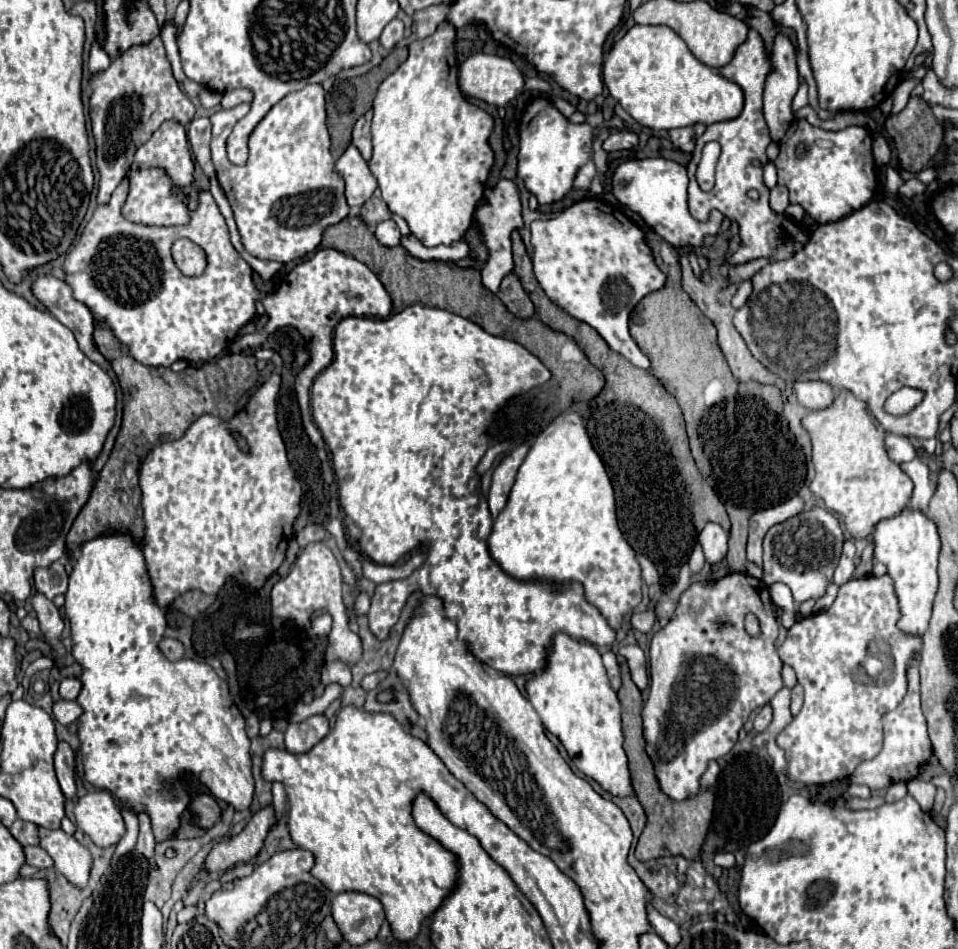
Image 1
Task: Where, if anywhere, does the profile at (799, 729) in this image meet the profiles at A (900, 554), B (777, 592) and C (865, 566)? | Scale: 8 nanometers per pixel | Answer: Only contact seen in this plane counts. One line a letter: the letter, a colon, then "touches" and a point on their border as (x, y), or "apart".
A: touches (899, 611)
B: touches (792, 624)
C: touches (861, 577)

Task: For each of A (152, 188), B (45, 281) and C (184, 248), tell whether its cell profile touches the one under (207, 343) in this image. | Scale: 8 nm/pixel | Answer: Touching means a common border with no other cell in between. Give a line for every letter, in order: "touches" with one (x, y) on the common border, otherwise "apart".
A: touches (142, 222)
B: touches (80, 302)
C: touches (177, 265)

